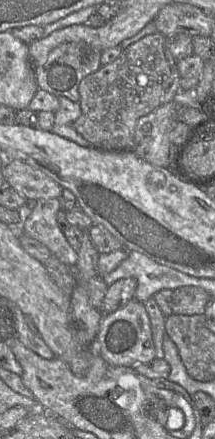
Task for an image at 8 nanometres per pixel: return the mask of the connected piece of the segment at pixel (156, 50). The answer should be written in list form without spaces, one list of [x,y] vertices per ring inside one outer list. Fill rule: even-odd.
[[[157,32],[133,43],[111,64],[101,66],[79,84],[81,115],[73,122],[74,129],[91,146],[106,151],[133,151],[138,120],[158,106],[173,101],[180,92],[178,61],[167,48],[167,37]]]

